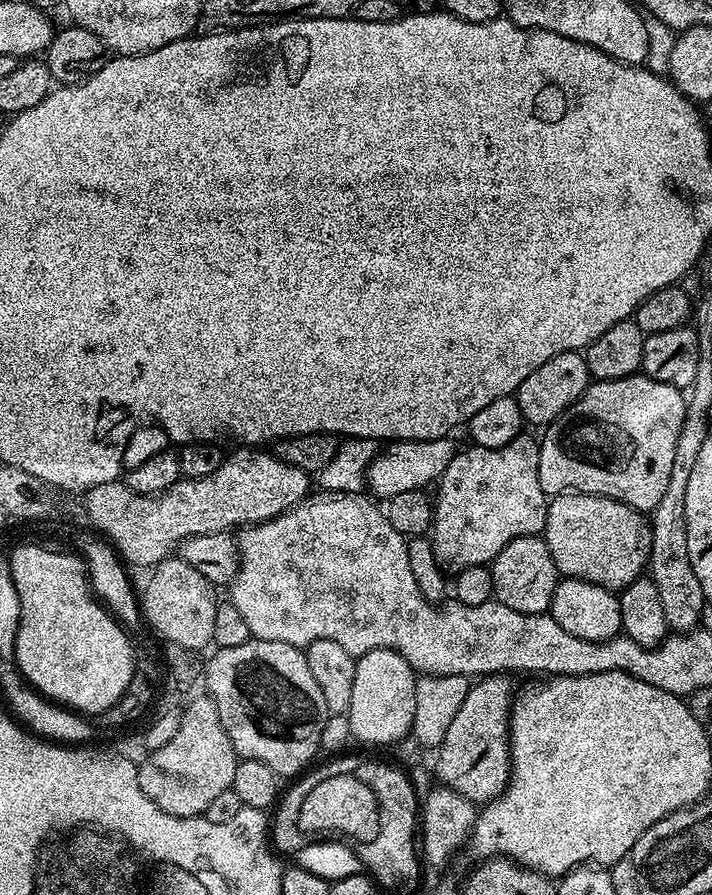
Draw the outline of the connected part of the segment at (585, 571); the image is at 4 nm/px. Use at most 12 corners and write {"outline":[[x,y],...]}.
{"outline":[[564,492],[542,539],[561,577],[622,590],[652,526],[617,500]]}

